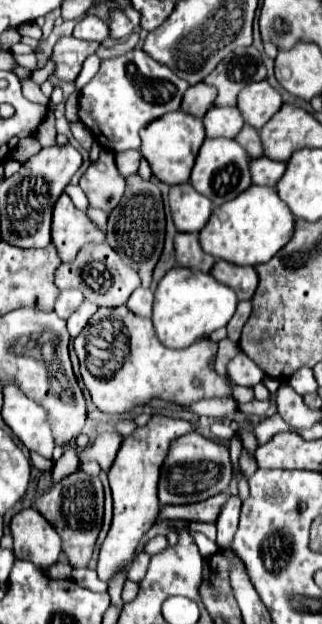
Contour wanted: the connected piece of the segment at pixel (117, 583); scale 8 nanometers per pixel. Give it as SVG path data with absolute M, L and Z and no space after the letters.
M125 572L113 576L113 580L109 582L109 596L111 596L111 604L117 606L117 608L123 608L123 598L121 598L121 588L123 588L123 582L127 580Z

